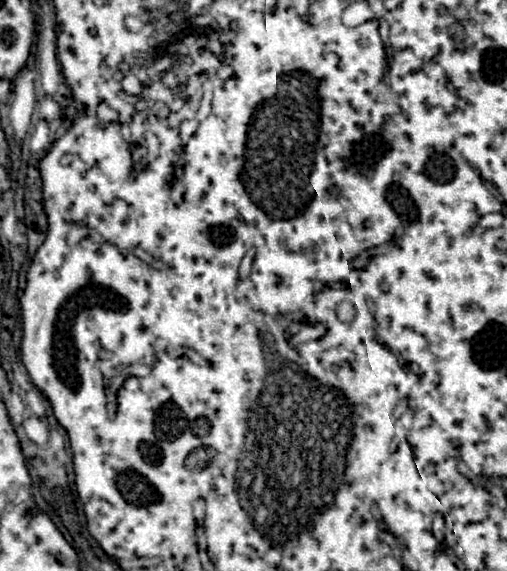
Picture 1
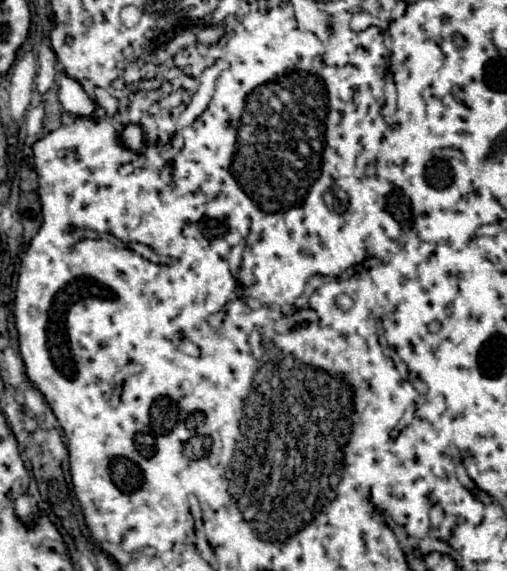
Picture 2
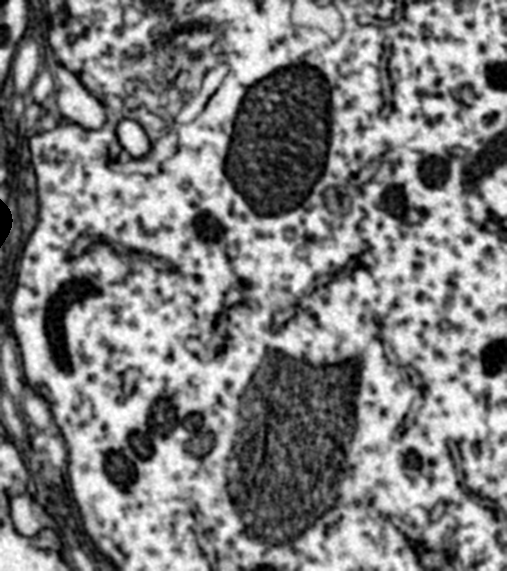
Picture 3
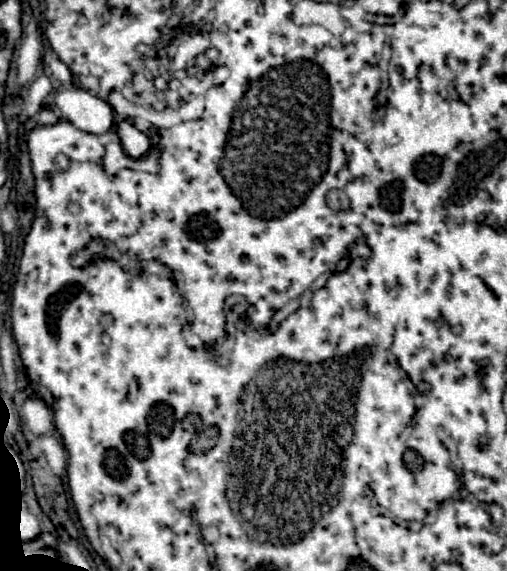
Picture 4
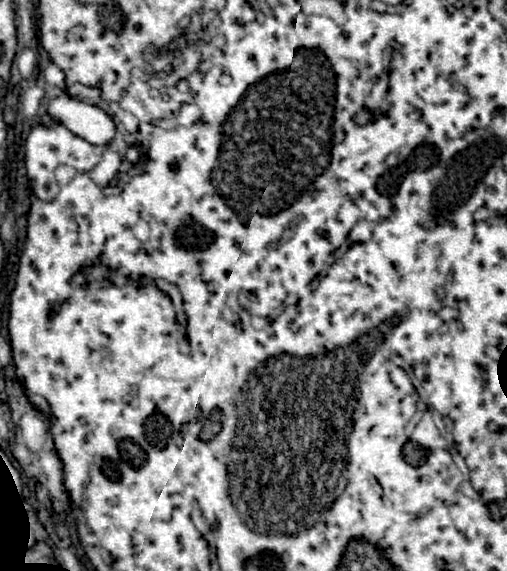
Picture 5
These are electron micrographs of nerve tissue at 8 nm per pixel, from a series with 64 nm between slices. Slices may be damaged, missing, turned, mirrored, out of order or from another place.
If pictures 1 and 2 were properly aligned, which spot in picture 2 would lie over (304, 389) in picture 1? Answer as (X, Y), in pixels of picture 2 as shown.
(301, 380)

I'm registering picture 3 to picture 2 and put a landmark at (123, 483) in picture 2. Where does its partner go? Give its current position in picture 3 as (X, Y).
(123, 483)

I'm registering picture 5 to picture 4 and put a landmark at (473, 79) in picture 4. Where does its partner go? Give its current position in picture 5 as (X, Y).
(475, 71)

